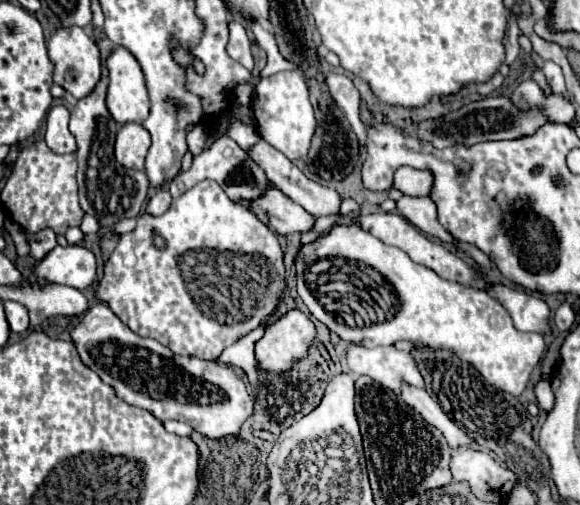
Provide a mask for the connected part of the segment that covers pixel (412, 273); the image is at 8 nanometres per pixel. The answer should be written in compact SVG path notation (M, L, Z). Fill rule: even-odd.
M341 224L331 234L317 238L311 244L301 246L297 256L297 292L301 300L307 304L311 314L327 324L331 332L335 332L345 342L359 342L363 346L389 346L399 340L409 340L431 350L449 350L457 354L461 360L473 364L477 372L495 388L519 396L539 360L545 354L545 340L541 334L525 334L515 330L509 312L487 292L461 286L457 282L445 280L437 276L431 268L413 262L401 248L387 246L369 232L361 230L359 224ZM341 256L345 260L355 260L377 270L385 280L393 286L399 300L399 310L389 320L371 324L371 326L349 326L339 320L335 314L327 312L323 304L311 294L307 286L303 286L303 272L311 262L321 258Z

